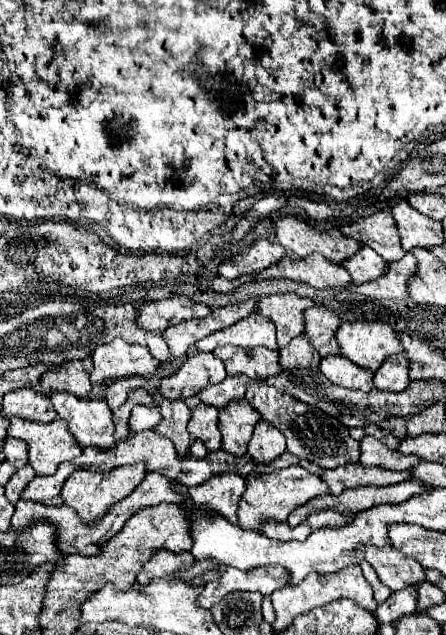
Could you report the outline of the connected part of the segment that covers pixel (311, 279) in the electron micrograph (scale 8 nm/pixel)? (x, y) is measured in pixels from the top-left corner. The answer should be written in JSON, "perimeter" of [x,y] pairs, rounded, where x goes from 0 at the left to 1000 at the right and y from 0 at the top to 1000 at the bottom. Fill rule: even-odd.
{"perimeter":[[[700,398],[695,405],[668,408],[668,405],[632,405],[619,417],[605,424],[565,433],[565,439],[659,439],[700,449],[704,455],[735,455],[735,452],[762,452],[776,455],[789,446],[789,436],[767,417],[749,417],[717,405],[713,398]]]}

